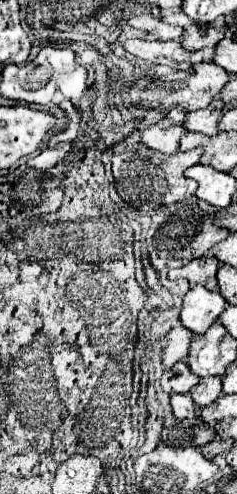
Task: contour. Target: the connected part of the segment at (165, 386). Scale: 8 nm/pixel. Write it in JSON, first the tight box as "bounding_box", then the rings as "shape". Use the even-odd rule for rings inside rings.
{"bounding_box":[160,362,200,394],"shape":[[[178,362],[162,374],[160,382],[162,382],[162,390],[168,394],[174,394],[174,392],[186,394],[200,382],[200,378],[186,366],[186,362]]]}

